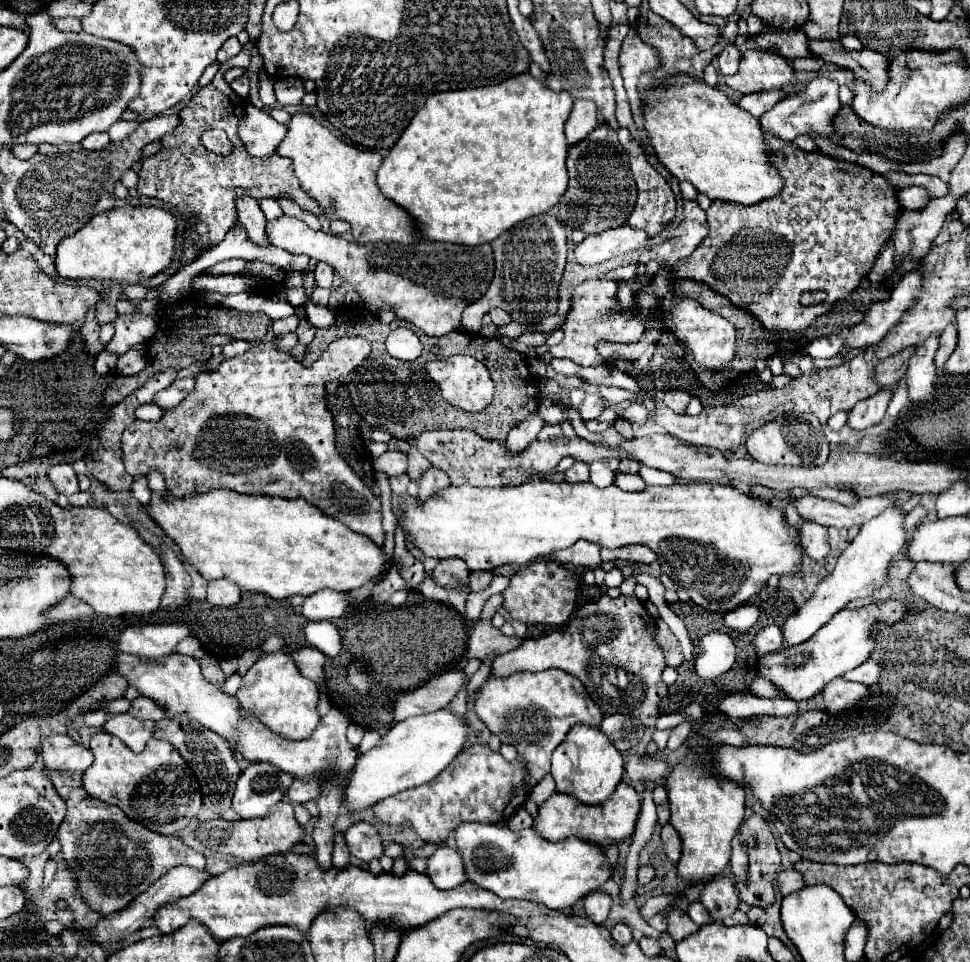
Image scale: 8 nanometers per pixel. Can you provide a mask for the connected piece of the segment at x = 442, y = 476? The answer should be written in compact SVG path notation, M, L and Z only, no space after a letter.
M429 466L429 468L423 472L421 480L419 480L419 500L431 498L431 494L447 488L449 484L451 484L451 482L449 482L449 478L447 478L447 474L445 474L443 470L439 470L439 468L435 468L435 466Z

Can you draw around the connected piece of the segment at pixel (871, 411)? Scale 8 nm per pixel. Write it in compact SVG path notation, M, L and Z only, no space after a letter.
M883 388L879 394L871 396L871 398L865 398L863 402L857 402L855 408L849 412L847 424L853 430L865 430L869 426L879 424L885 416L885 410L889 406L891 396L893 396L893 392L889 388Z

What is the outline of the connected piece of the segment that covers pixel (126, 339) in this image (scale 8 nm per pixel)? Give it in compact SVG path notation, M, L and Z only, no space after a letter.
M139 314L119 316L115 320L115 336L105 346L105 350L121 356L133 346L147 342L155 334L155 330L157 330L157 320L153 316L145 316L145 318Z

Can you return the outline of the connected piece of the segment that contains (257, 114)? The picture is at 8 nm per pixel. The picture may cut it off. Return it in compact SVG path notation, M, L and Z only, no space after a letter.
M249 104L239 120L239 138L251 156L263 158L277 150L277 144L287 134L287 126L275 122L265 110Z

